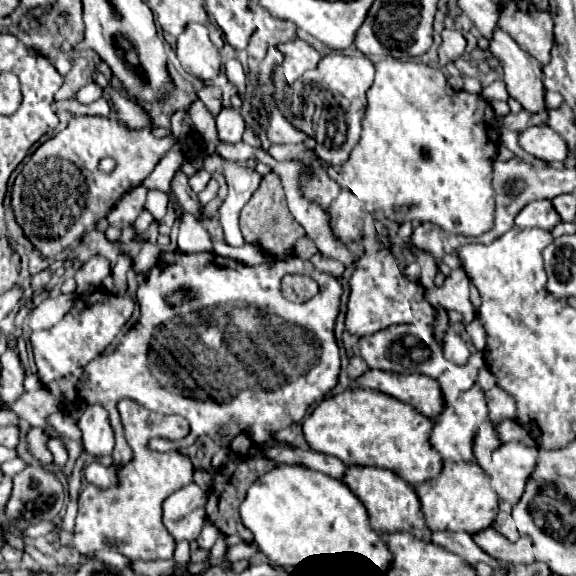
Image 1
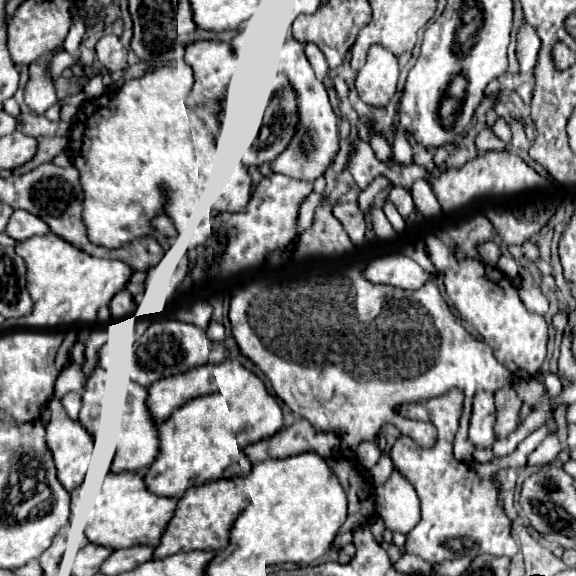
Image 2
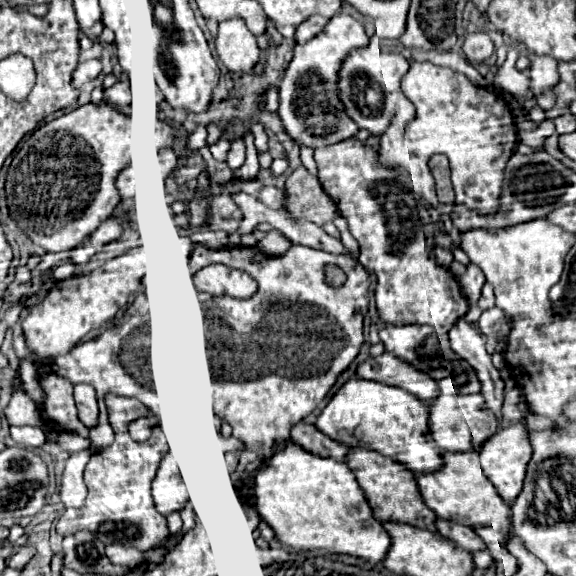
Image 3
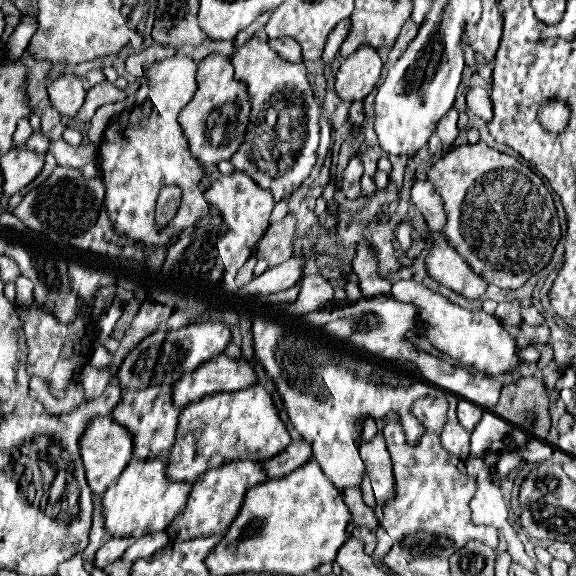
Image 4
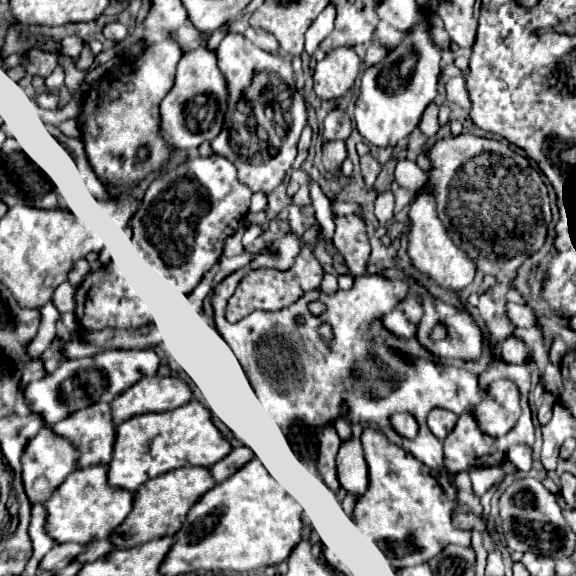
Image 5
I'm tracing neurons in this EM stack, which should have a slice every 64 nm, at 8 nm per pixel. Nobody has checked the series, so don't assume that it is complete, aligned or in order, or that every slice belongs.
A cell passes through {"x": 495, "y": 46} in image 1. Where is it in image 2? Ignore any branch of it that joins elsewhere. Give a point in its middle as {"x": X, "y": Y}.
{"x": 41, "y": 93}

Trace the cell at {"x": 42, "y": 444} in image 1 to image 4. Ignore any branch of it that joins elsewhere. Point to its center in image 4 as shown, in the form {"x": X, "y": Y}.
{"x": 535, "y": 453}

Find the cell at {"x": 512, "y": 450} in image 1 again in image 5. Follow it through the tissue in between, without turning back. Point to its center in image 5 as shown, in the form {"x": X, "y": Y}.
{"x": 49, "y": 458}

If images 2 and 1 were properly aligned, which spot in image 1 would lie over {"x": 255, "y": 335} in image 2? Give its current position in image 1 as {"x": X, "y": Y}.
{"x": 316, "y": 366}

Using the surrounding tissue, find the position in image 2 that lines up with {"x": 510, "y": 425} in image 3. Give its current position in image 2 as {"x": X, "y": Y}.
{"x": 71, "y": 410}

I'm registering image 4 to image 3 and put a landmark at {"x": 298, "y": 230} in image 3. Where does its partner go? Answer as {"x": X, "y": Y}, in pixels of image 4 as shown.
{"x": 287, "y": 274}

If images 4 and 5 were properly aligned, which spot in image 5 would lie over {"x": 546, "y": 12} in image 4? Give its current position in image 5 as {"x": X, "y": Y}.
{"x": 526, "y": 4}

